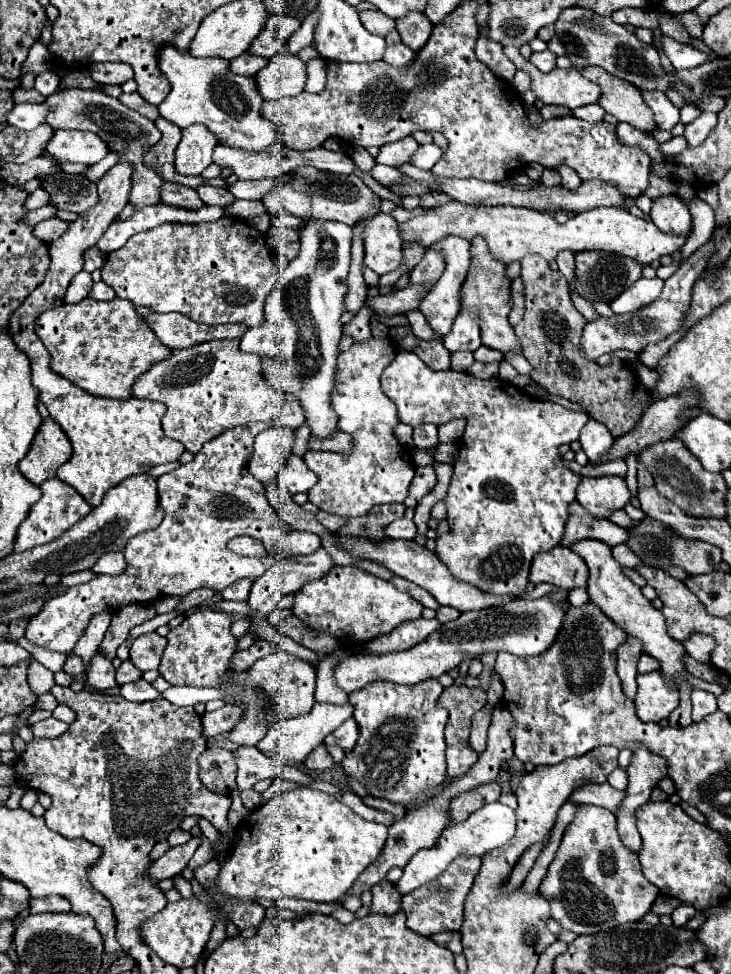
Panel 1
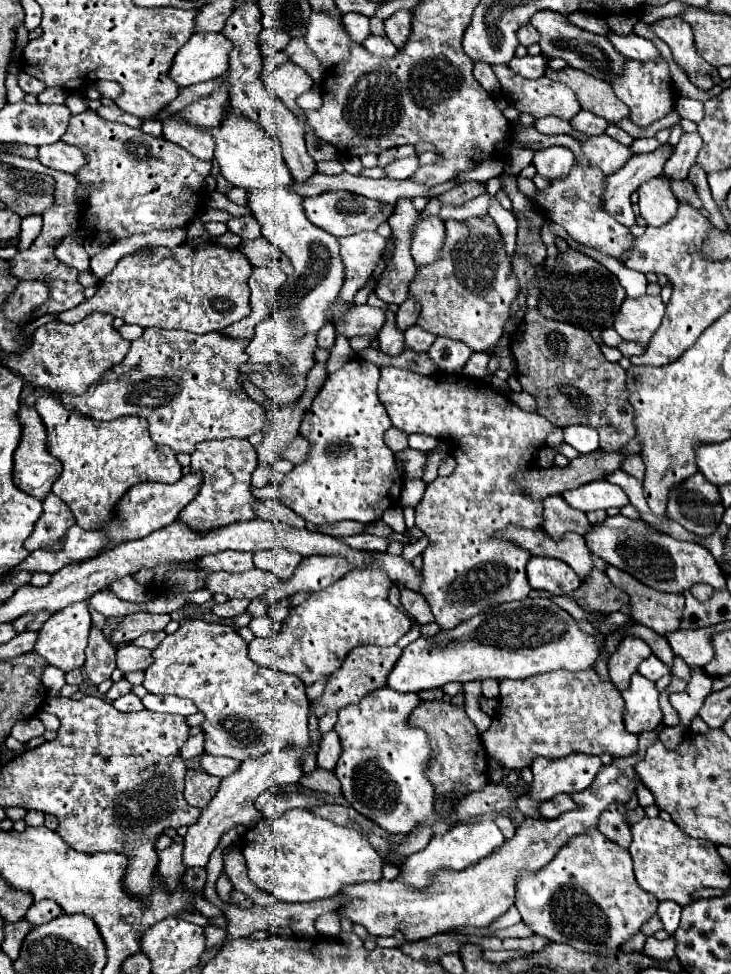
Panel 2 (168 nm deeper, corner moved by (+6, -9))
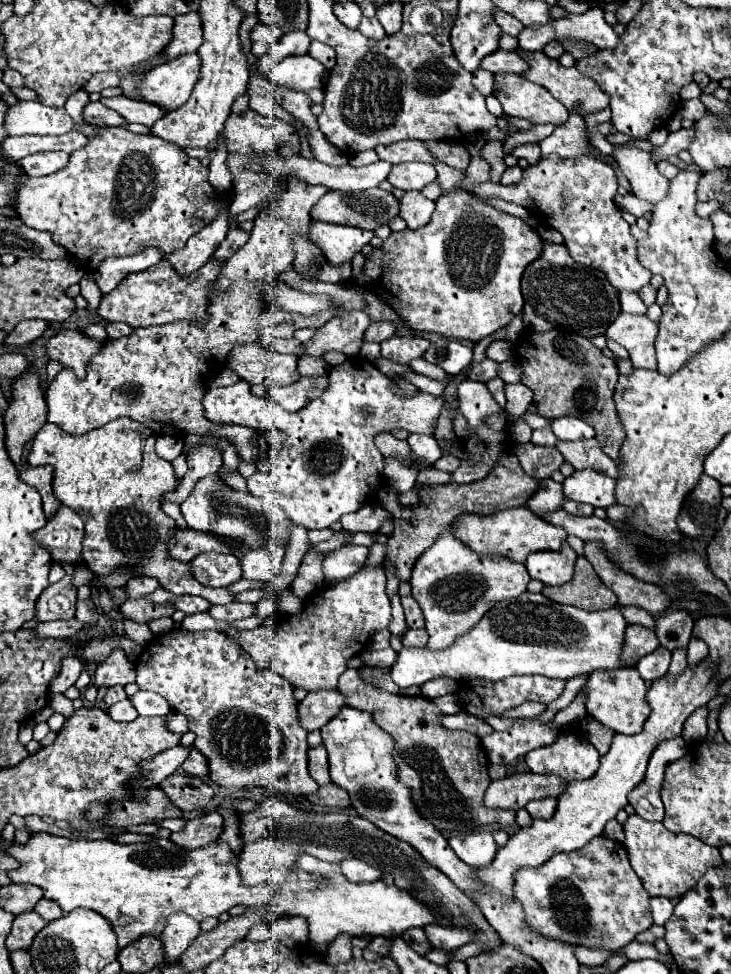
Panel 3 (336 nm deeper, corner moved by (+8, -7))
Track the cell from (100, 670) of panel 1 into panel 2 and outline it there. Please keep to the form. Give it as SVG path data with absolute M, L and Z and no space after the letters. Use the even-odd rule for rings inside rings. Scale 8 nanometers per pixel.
M92 624L90 640L86 646L84 674L92 684L100 684L108 680L114 670L116 670L116 648L108 642L102 630Z

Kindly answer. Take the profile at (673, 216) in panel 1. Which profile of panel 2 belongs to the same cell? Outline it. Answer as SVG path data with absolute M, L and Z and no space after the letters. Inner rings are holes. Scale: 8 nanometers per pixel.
M652 178L642 182L642 186L638 186L638 206L640 216L648 226L662 226L668 222L678 210L678 200L670 188L670 180Z

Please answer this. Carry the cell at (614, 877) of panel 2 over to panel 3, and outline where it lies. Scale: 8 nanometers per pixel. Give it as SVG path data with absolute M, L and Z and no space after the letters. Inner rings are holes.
M596 836L578 852L554 854L546 864L538 868L522 868L514 874L514 898L522 904L528 928L540 932L546 938L560 940L572 946L600 948L616 952L630 944L638 932L654 924L650 916L650 894L644 890L640 878L628 862L626 848L606 836Z

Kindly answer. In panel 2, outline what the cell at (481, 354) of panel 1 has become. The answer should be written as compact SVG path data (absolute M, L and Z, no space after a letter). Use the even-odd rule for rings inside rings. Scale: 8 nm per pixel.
M474 352L468 360L468 364L464 366L464 376L470 376L470 378L486 378L486 368L488 368L488 360L490 360L490 354L486 352Z

